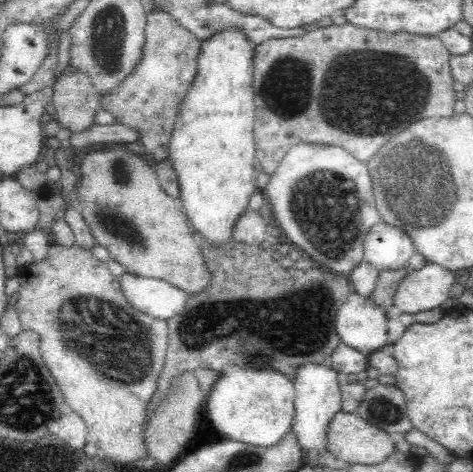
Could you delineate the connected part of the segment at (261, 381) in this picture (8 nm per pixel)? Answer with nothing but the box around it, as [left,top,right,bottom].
[205,366,295,448]

